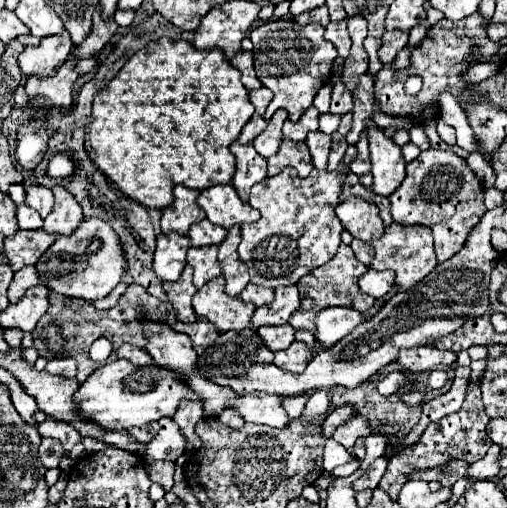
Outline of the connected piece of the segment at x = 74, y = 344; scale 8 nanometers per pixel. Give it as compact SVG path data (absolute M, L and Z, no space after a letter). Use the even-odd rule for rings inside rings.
M50 290L49 293L50 308L47 310L46 314L40 318L32 332L34 338L33 346L39 351L40 356L45 357L48 360L54 358L56 356L55 353L51 353L51 351L45 347L41 333L43 331L43 327L53 321L60 327L63 327L63 331L65 331L65 339L69 339L67 355L69 355L69 357L73 357L73 359L77 361L77 381L81 381L81 383L83 383L83 381L85 381L85 379L87 379L87 377L95 371L95 367L99 367L99 365L95 365L95 363L87 357L87 349L89 349L89 345L91 345L95 339L99 339L99 337L107 337L107 339L113 343L113 351L117 351L117 349L121 347L121 343L133 343L133 345L137 345L137 347L143 347L143 349L145 349L143 323L139 321L139 315L137 315L137 313L135 313L135 315L131 315L131 313L127 313L127 311L123 313L121 309L99 311L99 309L95 309L95 307L93 307L93 303L83 301L83 299L71 299L71 307L68 306L66 299L63 299L63 301L61 300L61 303L57 302L56 304L57 297L65 297L55 293L53 290Z

